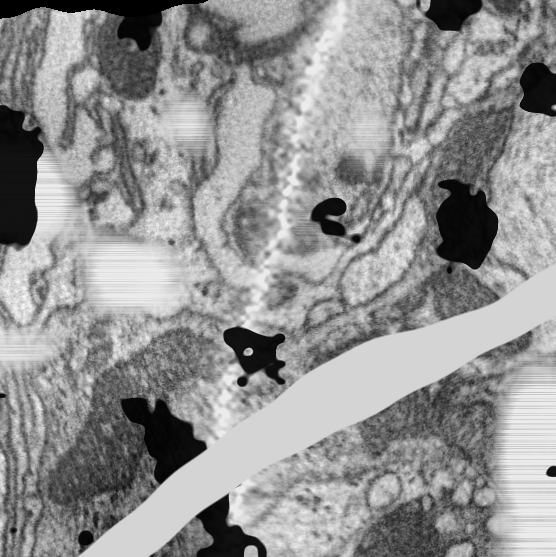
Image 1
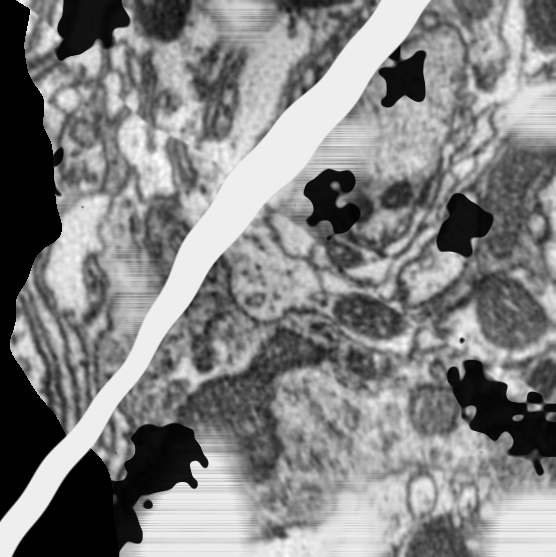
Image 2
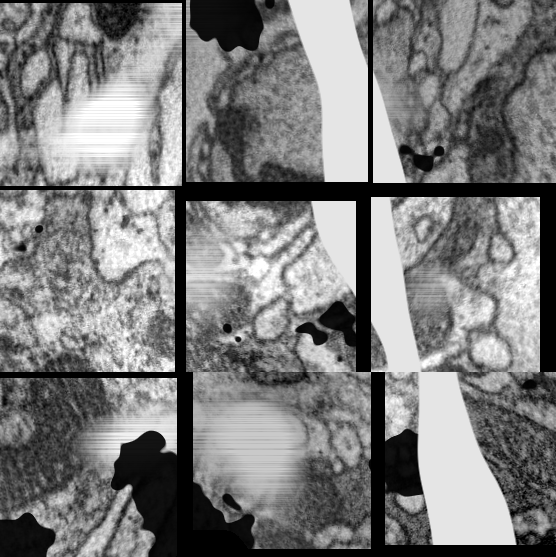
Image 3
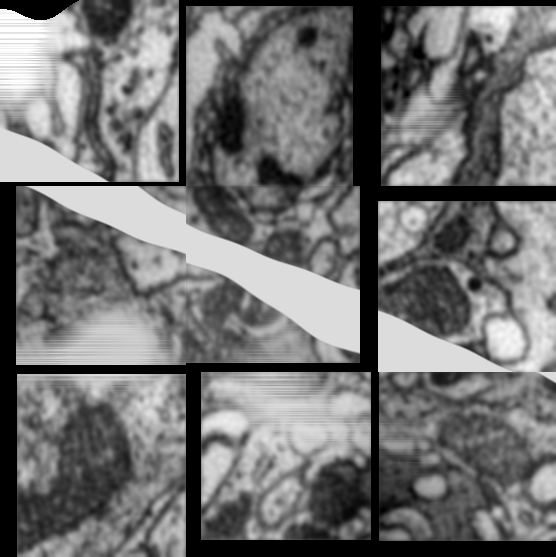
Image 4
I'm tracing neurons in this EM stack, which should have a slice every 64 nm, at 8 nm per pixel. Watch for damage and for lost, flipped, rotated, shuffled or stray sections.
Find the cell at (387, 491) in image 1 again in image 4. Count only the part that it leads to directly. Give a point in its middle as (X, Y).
(309, 436)

